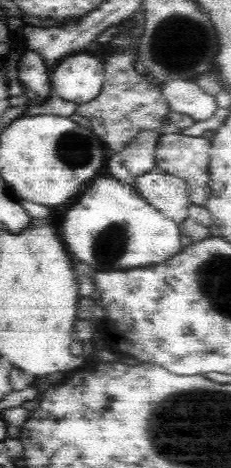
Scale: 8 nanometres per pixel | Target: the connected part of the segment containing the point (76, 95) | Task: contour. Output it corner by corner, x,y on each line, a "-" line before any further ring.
83,50
64,57
53,69
50,79
52,88
56,90
55,96
74,102
78,106
93,101
101,93
104,77
104,62
98,60
95,54

